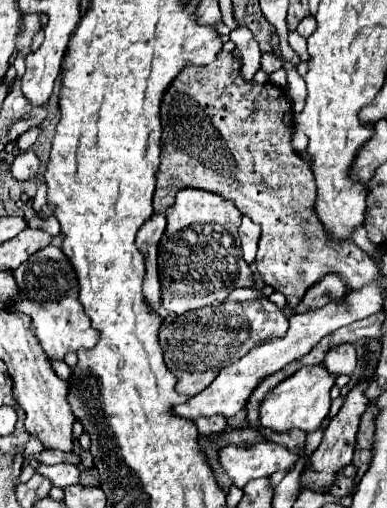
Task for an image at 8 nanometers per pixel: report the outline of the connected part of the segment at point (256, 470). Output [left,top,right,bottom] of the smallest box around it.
[219,441,297,489]

